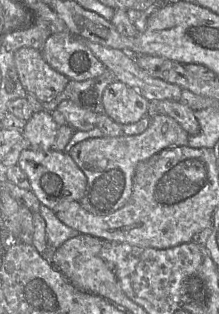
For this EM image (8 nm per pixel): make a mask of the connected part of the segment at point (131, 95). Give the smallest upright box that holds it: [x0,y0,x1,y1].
[102,80,149,125]

